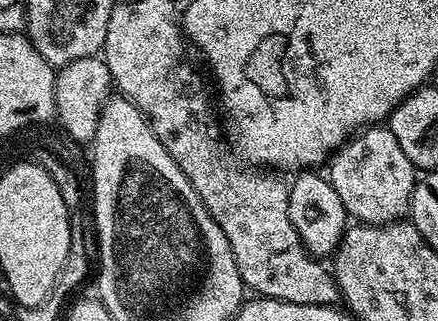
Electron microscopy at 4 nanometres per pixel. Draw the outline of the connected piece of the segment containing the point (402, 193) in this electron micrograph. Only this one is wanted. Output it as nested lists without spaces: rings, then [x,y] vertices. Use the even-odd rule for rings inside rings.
[[[371,125],[361,133],[355,134],[345,145],[337,148],[328,160],[328,178],[336,189],[340,201],[347,212],[354,215],[355,220],[366,225],[381,225],[401,220],[410,209],[410,195],[416,182],[416,168],[408,157],[404,157],[404,149],[400,149],[400,141],[391,133],[389,126]]]

